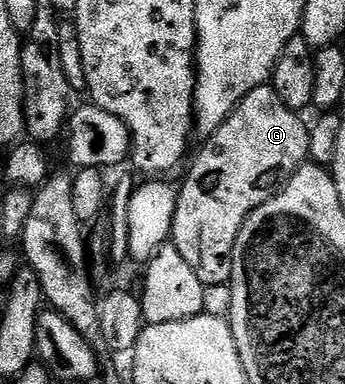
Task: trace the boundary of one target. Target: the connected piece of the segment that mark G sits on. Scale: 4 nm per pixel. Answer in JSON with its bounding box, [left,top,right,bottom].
[170,85,309,287]

